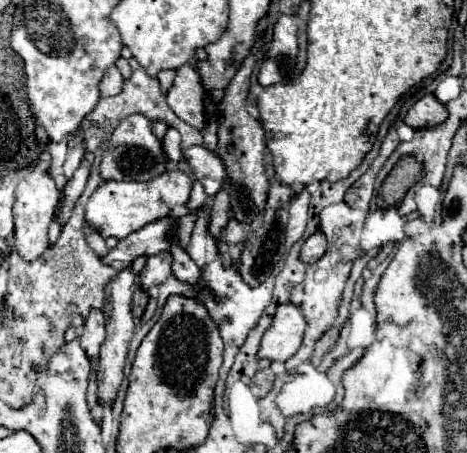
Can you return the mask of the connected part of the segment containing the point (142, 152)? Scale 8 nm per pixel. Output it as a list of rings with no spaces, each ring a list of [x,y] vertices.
[[[140,113],[126,117],[112,133],[108,151],[104,153],[104,157],[100,161],[100,177],[104,181],[108,181],[108,179],[114,179],[114,181],[150,181],[150,179],[162,175],[164,171],[166,171],[166,161],[164,161],[162,143],[152,133],[150,121]]]

